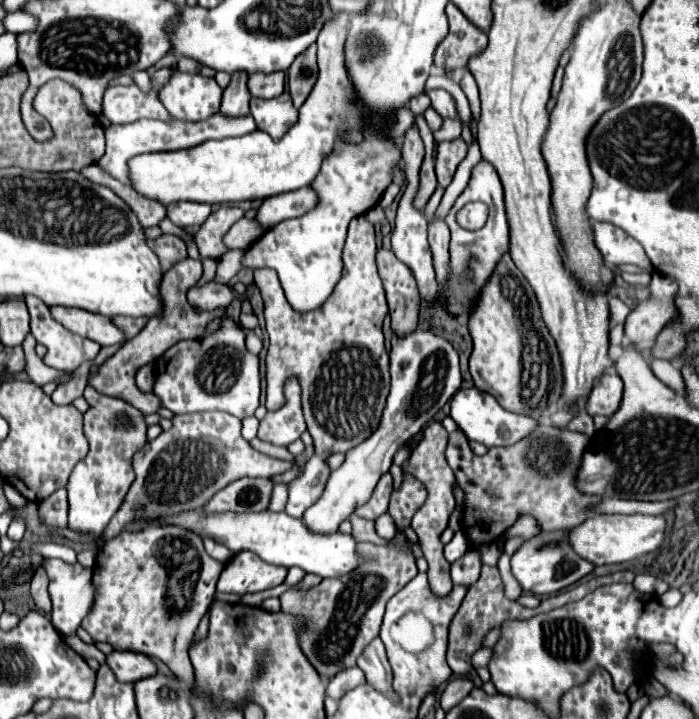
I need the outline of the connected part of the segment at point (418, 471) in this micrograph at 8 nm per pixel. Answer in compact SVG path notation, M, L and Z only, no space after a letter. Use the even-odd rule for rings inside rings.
M430 422L424 430L422 430L422 436L418 440L418 444L414 446L408 462L404 464L404 472L410 472L414 474L426 488L428 488L428 498L426 498L426 504L416 512L416 516L412 518L412 528L414 532L418 534L420 538L420 546L408 541L408 546L418 559L423 556L428 560L428 580L430 580L430 590L442 598L442 596L448 596L452 592L452 580L450 580L450 562L444 558L442 554L442 548L444 544L440 542L440 534L442 530L448 526L448 520L450 520L450 514L454 512L456 508L456 496L454 496L454 486L456 486L456 476L452 472L452 468L448 466L446 462L446 456L444 456L444 450L446 450L446 442L448 442L448 432L446 428L440 424L440 422Z

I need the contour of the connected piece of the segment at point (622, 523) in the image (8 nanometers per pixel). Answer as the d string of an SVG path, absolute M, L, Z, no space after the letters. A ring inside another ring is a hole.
M594 514L592 518L584 520L582 524L568 530L570 546L576 554L586 558L588 562L602 566L602 564L618 564L630 562L644 554L654 552L664 538L666 522L662 516L644 516L644 514Z

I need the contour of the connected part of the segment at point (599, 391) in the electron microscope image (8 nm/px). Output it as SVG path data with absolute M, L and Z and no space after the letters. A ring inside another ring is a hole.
M604 374L592 386L592 392L584 408L590 416L602 414L610 418L614 416L614 410L618 410L620 402L622 402L622 378L618 374Z

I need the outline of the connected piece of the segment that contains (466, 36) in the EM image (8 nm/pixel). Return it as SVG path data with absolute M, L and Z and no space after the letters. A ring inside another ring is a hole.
M448 2L446 6L450 32L444 42L436 48L434 64L442 70L458 70L466 66L470 56L478 56L482 48L486 48L486 34L478 30L458 8L456 4Z

